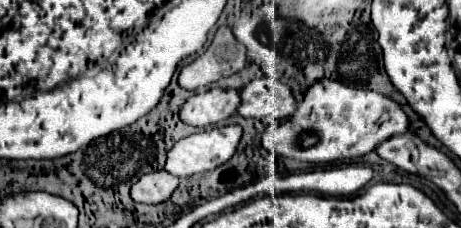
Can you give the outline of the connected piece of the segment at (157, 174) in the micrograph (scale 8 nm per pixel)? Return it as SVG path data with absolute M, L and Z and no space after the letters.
M154 171L154 173L142 175L132 185L130 195L136 203L162 203L174 193L178 183L180 183L178 177L170 175L168 171Z

